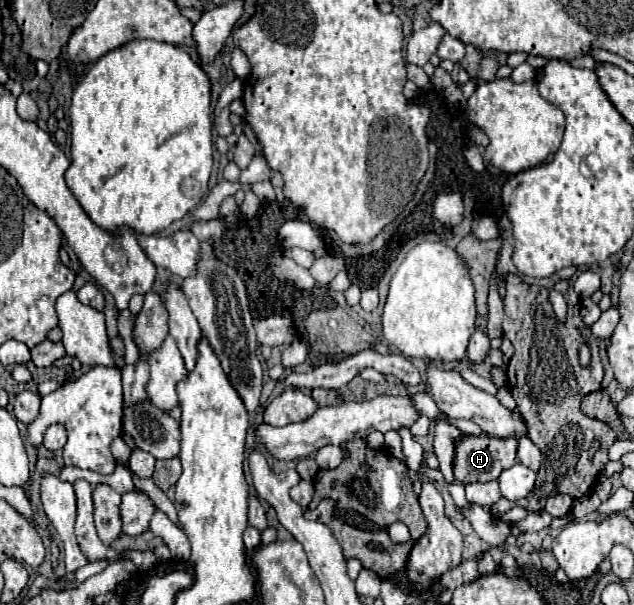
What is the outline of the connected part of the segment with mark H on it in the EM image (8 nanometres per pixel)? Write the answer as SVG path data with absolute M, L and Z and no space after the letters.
M461 436L457 438L455 454L455 480L461 484L497 480L505 468L515 464L517 440L515 438L489 438L489 436Z

